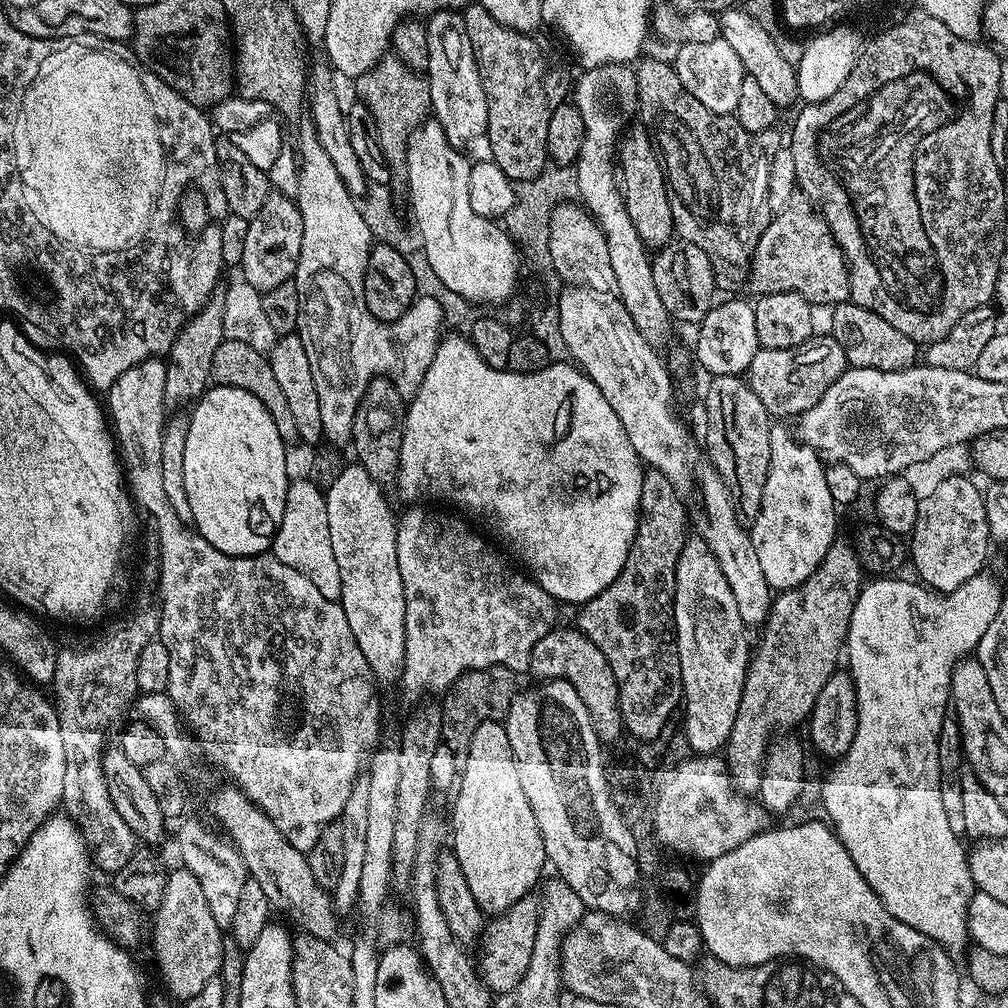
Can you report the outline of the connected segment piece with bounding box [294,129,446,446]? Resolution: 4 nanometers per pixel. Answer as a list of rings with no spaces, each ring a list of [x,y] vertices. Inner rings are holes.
[[[306,130],[303,137],[303,153],[298,157],[298,188],[295,194],[296,209],[302,214],[302,250],[300,257],[296,263],[295,281],[298,286],[298,326],[296,332],[302,338],[302,346],[306,350],[306,358],[310,358],[310,370],[314,374],[314,386],[318,390],[318,407],[322,413],[322,430],[324,431],[324,440],[332,446],[348,446],[352,442],[352,427],[354,426],[354,414],[358,410],[360,400],[366,394],[366,390],[370,386],[370,382],[378,376],[385,376],[395,388],[400,389],[400,395],[405,398],[415,396],[418,386],[422,386],[422,378],[426,374],[426,370],[430,370],[430,362],[434,362],[434,354],[438,350],[442,339],[442,331],[440,327],[446,324],[446,308],[439,304],[434,297],[428,296],[417,299],[411,308],[406,310],[406,314],[402,314],[402,318],[398,318],[394,322],[387,324],[378,318],[374,318],[374,314],[370,314],[370,310],[366,310],[366,298],[364,297],[364,275],[366,274],[366,262],[368,261],[368,251],[372,249],[374,239],[366,221],[360,213],[360,204],[357,197],[352,196],[346,190],[346,186],[342,182],[342,178],[338,178],[338,170],[334,170],[330,157],[326,155],[326,150],[322,150],[322,142],[318,142],[316,131]]]

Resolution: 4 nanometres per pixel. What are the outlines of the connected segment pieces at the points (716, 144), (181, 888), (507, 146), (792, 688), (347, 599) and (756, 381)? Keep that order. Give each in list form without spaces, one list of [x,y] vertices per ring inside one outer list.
[[[644,58],[635,65],[634,71],[639,115],[660,116],[656,120],[656,129],[653,127],[650,135],[660,154],[660,163],[664,165],[664,181],[668,187],[675,235],[681,241],[698,246],[706,254],[713,266],[714,282],[721,293],[735,293],[732,291],[747,281],[758,238],[762,238],[774,215],[768,205],[768,179],[770,162],[782,146],[779,131],[751,132],[736,120],[735,115],[723,116],[714,110],[706,110],[694,94],[684,89],[682,78],[678,78],[675,67],[669,61],[667,64],[664,60]]]
[[[176,866],[176,869],[173,867],[169,871],[166,894],[162,894],[162,902],[154,910],[154,916],[156,926],[152,930],[152,948],[156,951],[156,964],[164,979],[163,987],[177,1001],[194,998],[194,994],[198,994],[198,990],[202,990],[206,982],[219,977],[223,935],[218,922],[214,922],[210,914],[210,906],[206,906],[198,878],[194,878],[188,868]]]
[[[479,2],[463,9],[466,34],[478,62],[478,74],[486,90],[490,159],[506,178],[535,181],[549,167],[546,134],[550,118],[570,96],[570,76],[560,56],[535,35],[502,26]]]
[[[837,542],[830,546],[826,558],[822,558],[818,570],[814,570],[814,574],[810,574],[806,582],[802,582],[797,588],[779,593],[773,599],[768,619],[762,625],[764,633],[760,636],[760,645],[757,648],[755,645],[754,655],[748,666],[742,702],[738,702],[738,718],[734,718],[734,730],[730,730],[730,738],[726,745],[728,773],[732,775],[737,793],[759,793],[764,758],[777,735],[775,732],[779,728],[792,730],[795,724],[803,725],[812,715],[814,702],[818,702],[822,686],[826,686],[826,682],[830,682],[830,678],[841,667],[842,653],[848,643],[850,618],[854,614],[854,606],[865,583],[866,573],[856,557],[855,547],[851,543]]]
[[[359,462],[349,463],[326,490],[326,519],[330,521],[330,546],[338,561],[342,594],[338,601],[346,614],[350,634],[362,650],[373,677],[381,685],[401,679],[406,638],[406,594],[396,545],[397,515],[384,497],[385,489]]]
[[[830,334],[813,335],[811,340],[802,342],[786,350],[770,350],[761,348],[754,354],[754,362],[750,362],[746,379],[750,390],[758,394],[762,406],[766,406],[768,415],[773,418],[799,418],[803,412],[810,410],[822,394],[849,367],[842,346]]]

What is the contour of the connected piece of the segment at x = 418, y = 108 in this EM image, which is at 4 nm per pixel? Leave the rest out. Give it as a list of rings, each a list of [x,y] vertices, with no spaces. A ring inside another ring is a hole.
[[[385,54],[374,67],[366,70],[366,74],[355,77],[354,84],[360,95],[357,96],[359,103],[374,114],[384,161],[393,173],[403,173],[408,162],[408,140],[432,111],[427,79],[417,69],[406,67],[397,56]]]

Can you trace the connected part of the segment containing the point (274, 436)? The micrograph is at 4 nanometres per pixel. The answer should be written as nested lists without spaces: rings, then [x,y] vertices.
[[[212,386],[195,401],[195,404],[196,409],[187,417],[188,433],[186,434],[185,458],[183,459],[187,501],[190,502],[190,508],[193,510],[191,523],[194,525],[195,531],[199,532],[202,538],[206,538],[206,542],[210,542],[210,546],[214,546],[214,550],[222,550],[222,554],[259,556],[267,553],[272,547],[272,538],[276,535],[278,526],[282,522],[282,510],[286,510],[286,494],[290,483],[290,475],[288,476],[289,449],[282,442],[282,438],[278,438],[278,430],[274,427],[274,418],[270,418],[270,414],[266,414],[266,406],[262,406],[262,402],[258,402],[258,398],[254,398],[254,394],[250,394],[246,390]]]

